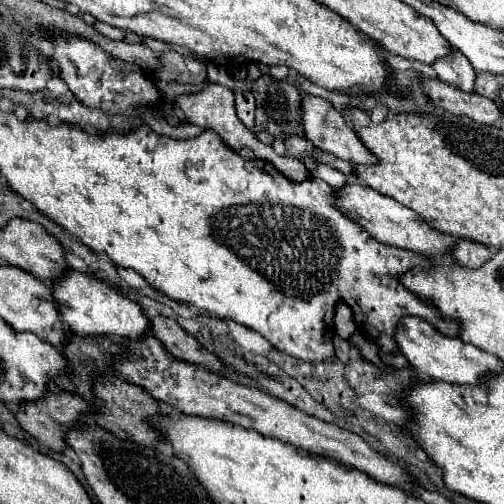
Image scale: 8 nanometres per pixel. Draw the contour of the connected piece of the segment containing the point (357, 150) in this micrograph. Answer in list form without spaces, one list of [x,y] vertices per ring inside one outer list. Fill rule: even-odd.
[[[304,95],[302,97],[302,125],[306,129],[308,141],[312,141],[314,147],[318,147],[322,151],[332,153],[338,159],[350,161],[352,165],[374,165],[374,163],[378,163],[376,155],[366,149],[366,145],[360,141],[356,131],[346,123],[342,113],[338,113],[330,101],[320,99],[320,97]]]

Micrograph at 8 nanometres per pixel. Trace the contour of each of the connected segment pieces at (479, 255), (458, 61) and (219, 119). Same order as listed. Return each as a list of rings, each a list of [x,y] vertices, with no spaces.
[[[458,241],[452,255],[458,265],[478,269],[492,257],[492,251],[480,243],[474,243],[474,241]]]
[[[454,51],[454,61],[438,61],[438,65],[432,65],[432,67],[438,73],[440,81],[454,85],[466,93],[474,91],[476,71],[460,51]]]
[[[210,83],[202,92],[178,96],[178,99],[175,99],[174,103],[186,113],[186,117],[188,117],[190,123],[200,125],[200,127],[210,129],[210,131],[218,131],[218,135],[222,135],[222,139],[226,141],[226,145],[230,145],[234,151],[238,151],[238,149],[242,149],[242,147],[250,147],[256,157],[268,159],[270,163],[272,163],[272,157],[276,157],[274,149],[272,149],[270,145],[264,145],[262,141],[258,141],[256,135],[250,133],[250,131],[244,127],[244,123],[236,117],[234,93],[232,93],[228,87],[222,87],[222,85],[218,85],[218,83]]]

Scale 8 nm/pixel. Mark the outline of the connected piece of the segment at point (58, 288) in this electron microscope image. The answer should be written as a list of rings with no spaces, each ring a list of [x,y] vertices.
[[[72,269],[70,273],[66,273],[66,277],[62,277],[62,281],[54,283],[52,293],[54,299],[58,301],[62,321],[76,335],[92,335],[92,337],[114,335],[114,337],[138,341],[142,339],[144,333],[150,331],[150,319],[138,303],[130,301],[108,283],[98,281],[96,277],[90,277],[86,273]]]

